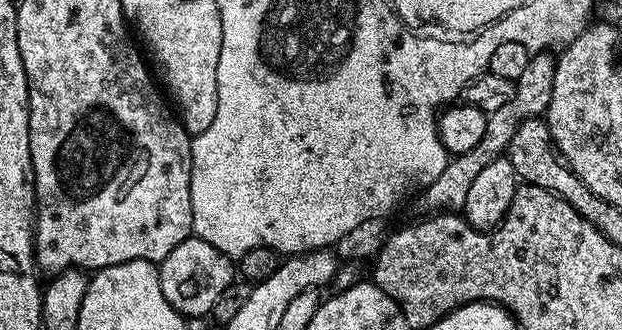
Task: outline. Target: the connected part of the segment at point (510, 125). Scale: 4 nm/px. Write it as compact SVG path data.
M536 53L529 58L526 70L522 77L514 80L512 96L499 109L487 112L488 120L483 136L479 138L478 145L460 154L453 154L448 160L446 169L434 177L434 181L423 188L424 191L417 201L416 207L420 213L456 213L466 205L466 197L470 194L470 184L478 172L486 169L490 161L501 158L507 152L511 138L522 121L527 119L539 119L548 110L550 93L554 89L554 69L556 59L548 53Z

